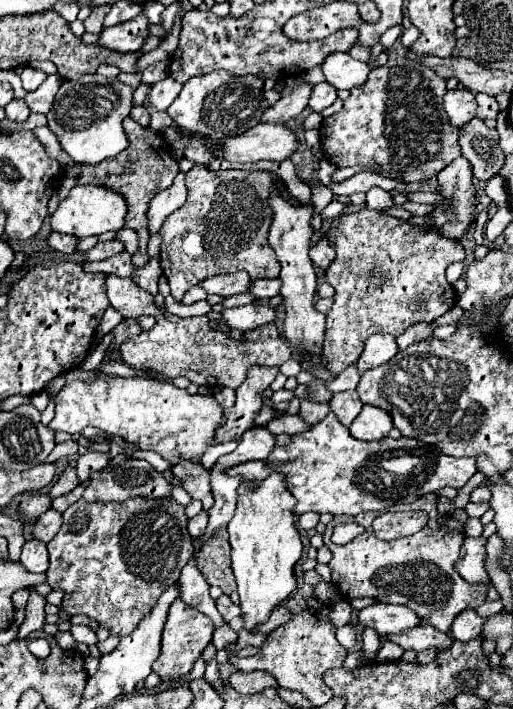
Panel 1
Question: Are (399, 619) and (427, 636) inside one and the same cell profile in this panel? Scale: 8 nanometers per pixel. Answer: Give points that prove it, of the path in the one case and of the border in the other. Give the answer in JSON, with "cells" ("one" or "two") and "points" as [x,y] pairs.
{"cells":"two","points":[[379,634],[396,635],[405,632],[407,629],[416,628],[416,626],[422,625],[423,623]]}

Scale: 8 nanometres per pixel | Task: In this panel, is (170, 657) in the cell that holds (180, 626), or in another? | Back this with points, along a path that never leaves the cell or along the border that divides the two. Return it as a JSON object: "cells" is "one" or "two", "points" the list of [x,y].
{"cells":"one","points":[[176,642]]}

